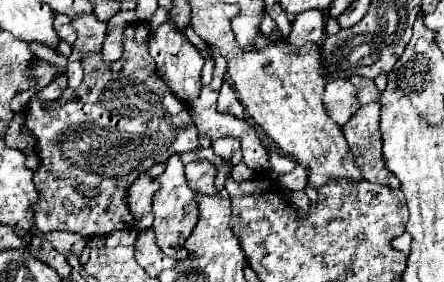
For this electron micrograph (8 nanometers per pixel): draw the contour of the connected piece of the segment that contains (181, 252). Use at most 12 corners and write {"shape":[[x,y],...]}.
{"shape":[[170,156],[154,180],[152,230],[172,258],[198,224],[198,202],[184,164]]}

